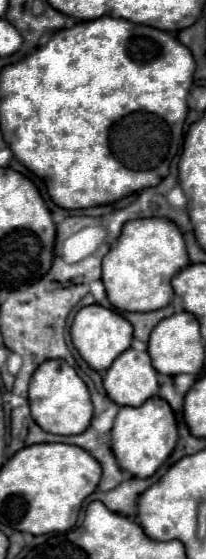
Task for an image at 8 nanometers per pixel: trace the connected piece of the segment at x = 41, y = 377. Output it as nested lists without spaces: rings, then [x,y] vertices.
[[[47,360],[35,370],[29,384],[29,406],[33,420],[51,434],[81,434],[93,418],[89,390],[67,360]]]

